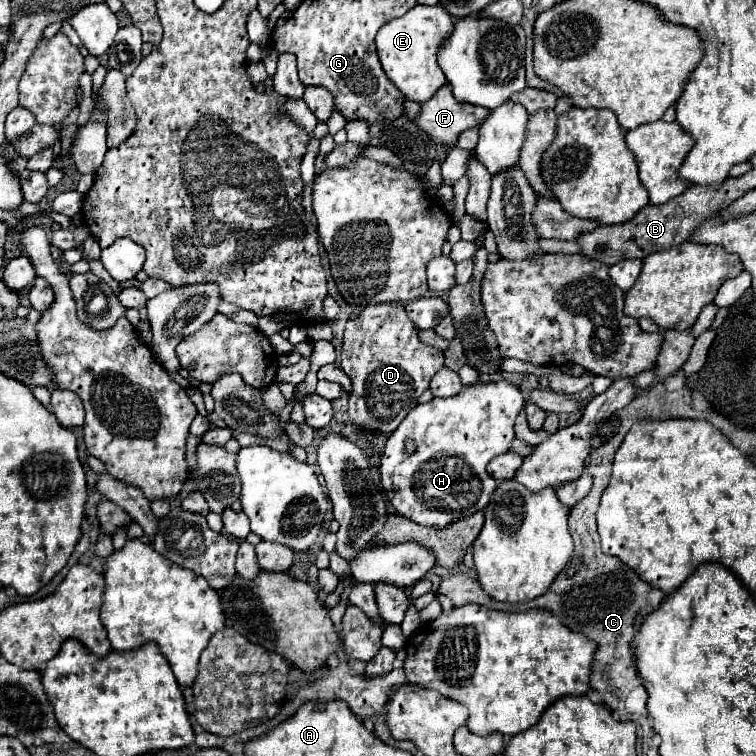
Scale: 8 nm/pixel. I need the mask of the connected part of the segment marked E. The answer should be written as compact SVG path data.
M414 6L404 16L390 20L380 28L376 36L376 50L386 76L396 84L396 88L412 102L430 100L444 84L446 76L438 66L436 52L450 38L454 30L454 18L442 6Z

